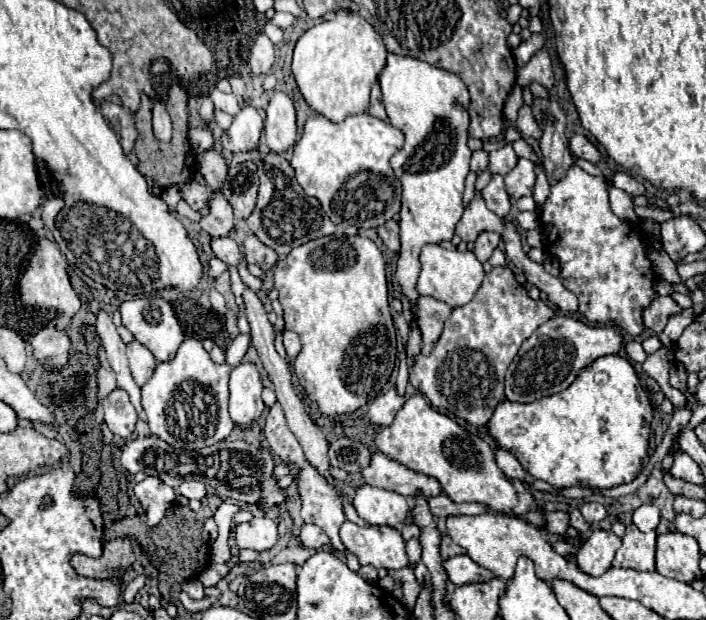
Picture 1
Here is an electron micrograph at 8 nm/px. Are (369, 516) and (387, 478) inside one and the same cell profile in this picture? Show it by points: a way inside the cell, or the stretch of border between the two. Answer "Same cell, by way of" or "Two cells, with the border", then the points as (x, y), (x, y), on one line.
Two cells, with the border (365, 484), (381, 487), (382, 489), (387, 489), (390, 491), (396, 491), (396, 493), (400, 493), (400, 495), (403, 495), (407, 498)

